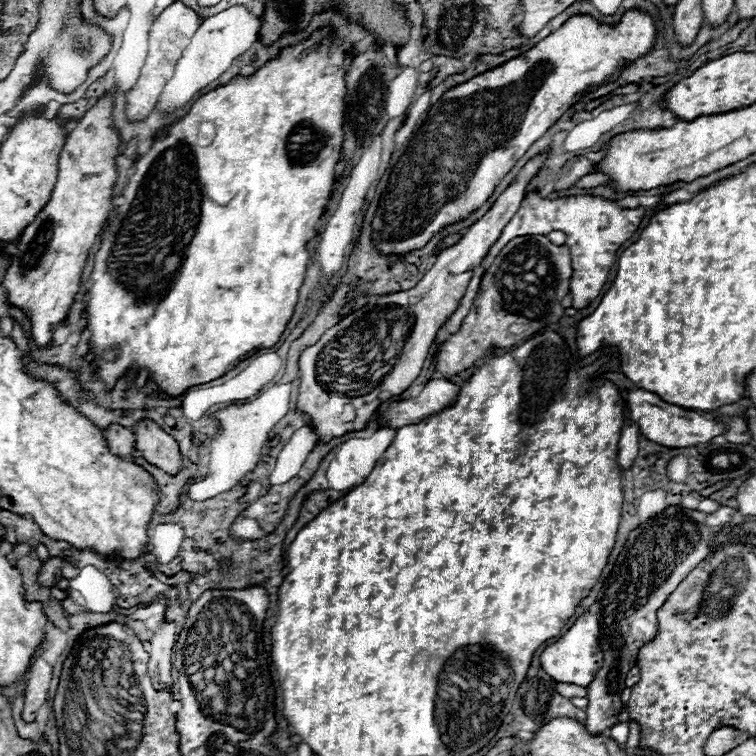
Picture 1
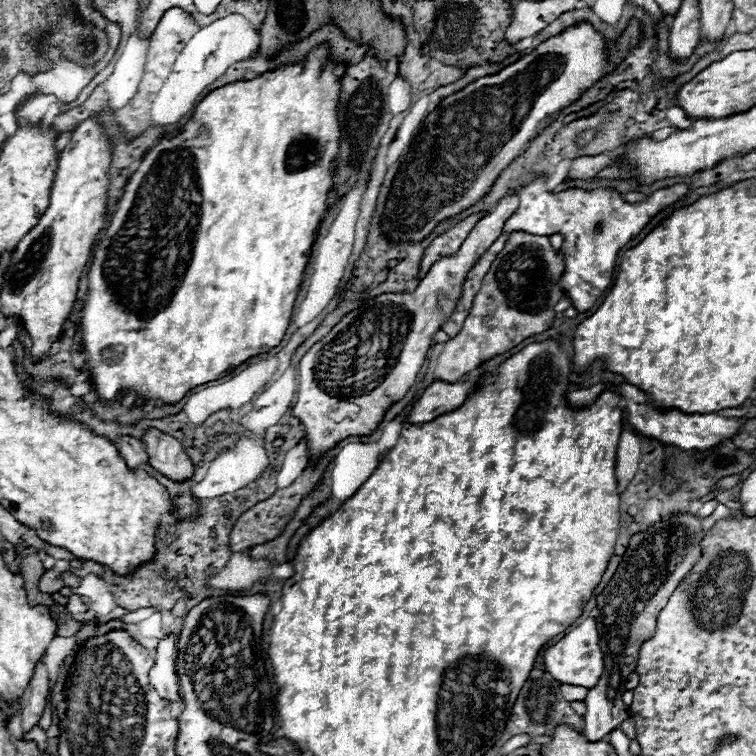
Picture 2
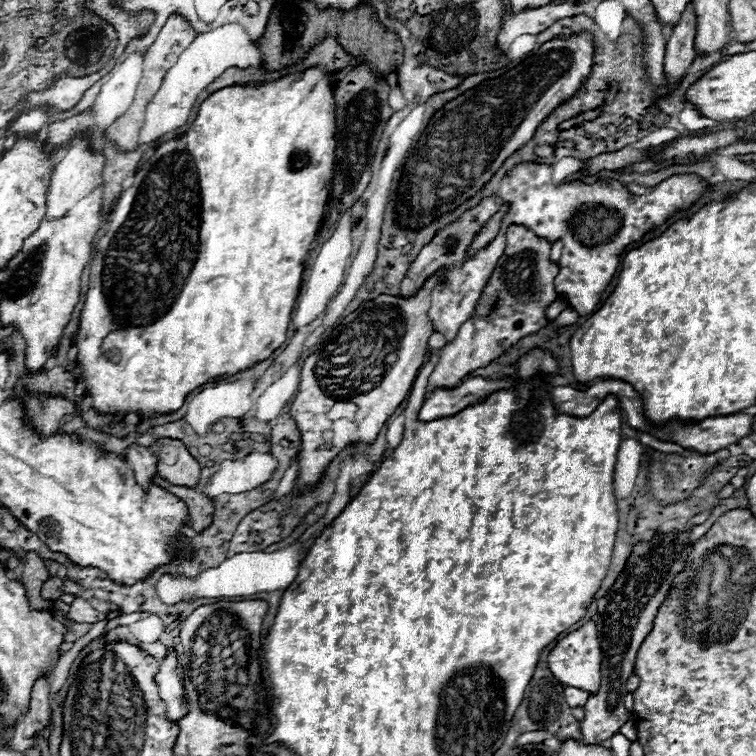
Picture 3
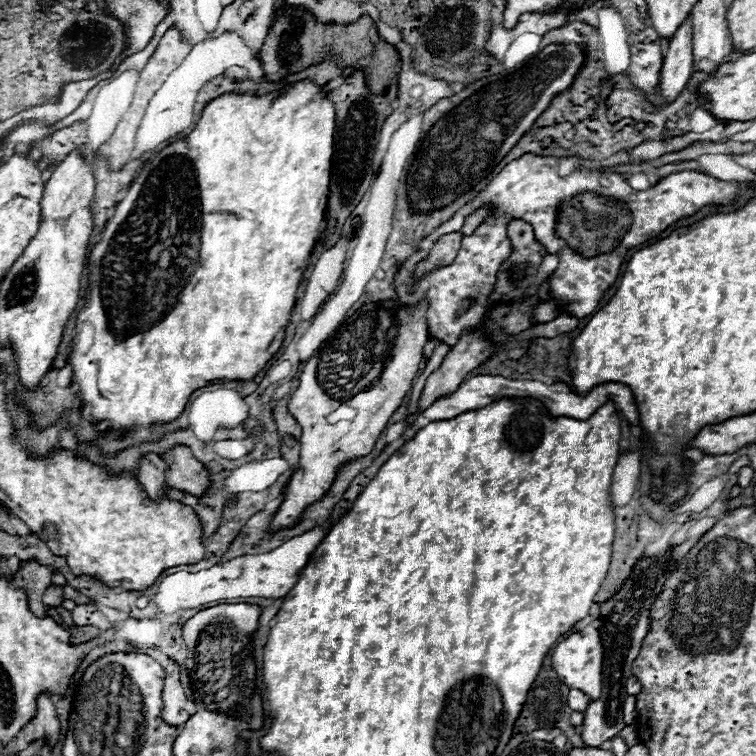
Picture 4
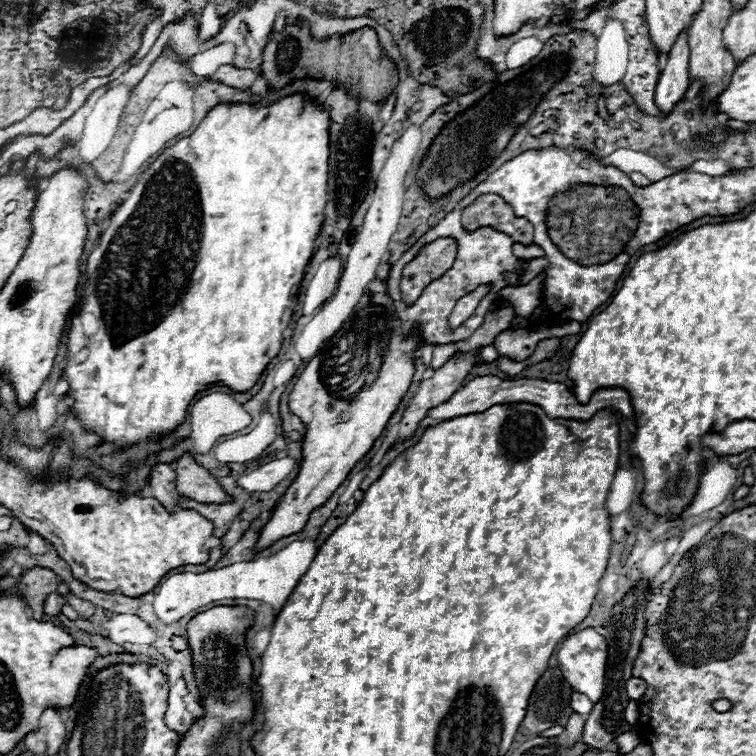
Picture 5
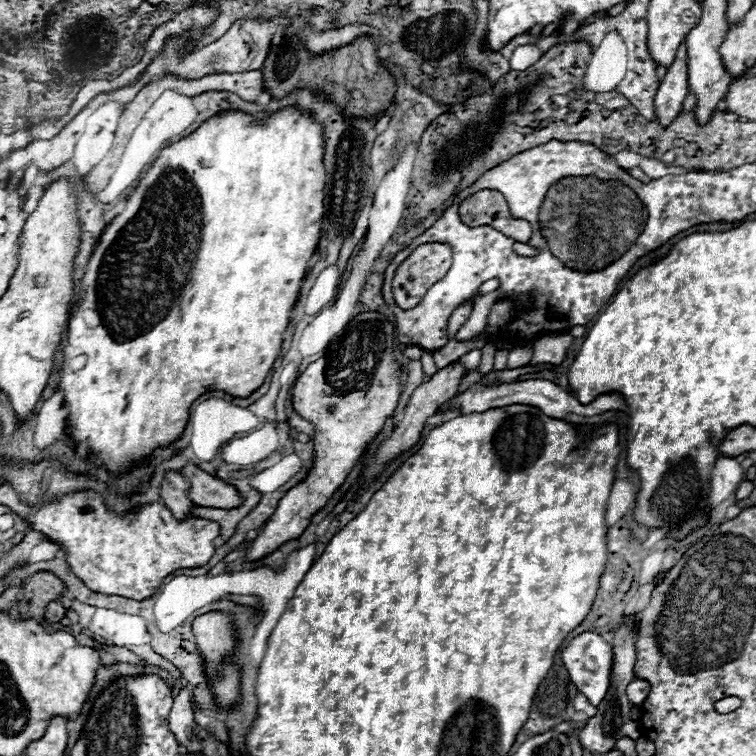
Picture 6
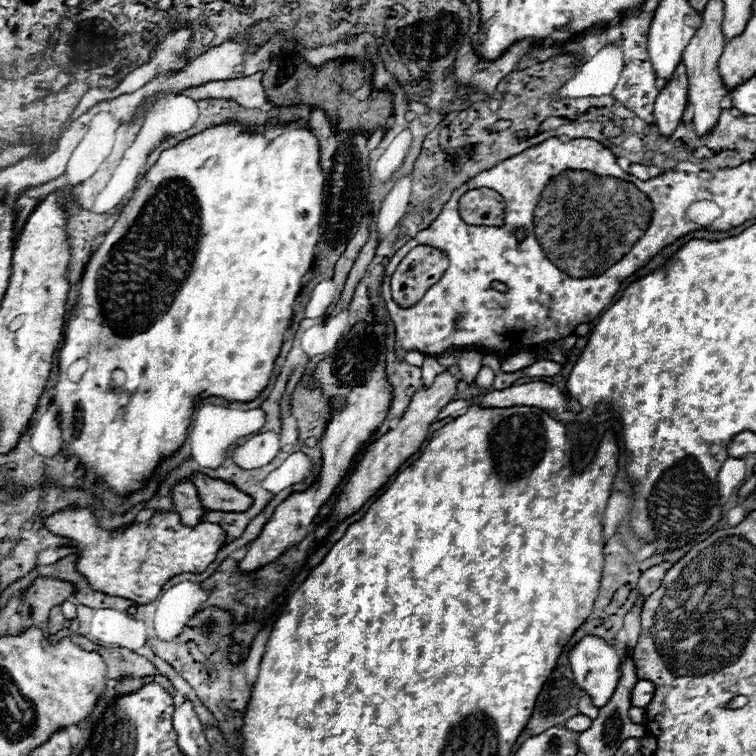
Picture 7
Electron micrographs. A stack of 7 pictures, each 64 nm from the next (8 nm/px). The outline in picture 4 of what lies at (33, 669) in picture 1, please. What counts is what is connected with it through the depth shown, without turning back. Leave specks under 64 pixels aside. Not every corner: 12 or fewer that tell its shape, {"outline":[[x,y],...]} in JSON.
{"outline":[[36,696],[36,716],[24,726],[28,742],[56,738],[60,722],[50,696]]}

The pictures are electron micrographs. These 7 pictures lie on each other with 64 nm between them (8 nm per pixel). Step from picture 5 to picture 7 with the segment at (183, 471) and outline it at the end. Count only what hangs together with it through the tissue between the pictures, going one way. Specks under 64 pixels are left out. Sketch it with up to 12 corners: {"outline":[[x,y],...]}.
{"outline":[[196,472],[190,482],[204,508],[248,510],[252,498],[234,484]]}

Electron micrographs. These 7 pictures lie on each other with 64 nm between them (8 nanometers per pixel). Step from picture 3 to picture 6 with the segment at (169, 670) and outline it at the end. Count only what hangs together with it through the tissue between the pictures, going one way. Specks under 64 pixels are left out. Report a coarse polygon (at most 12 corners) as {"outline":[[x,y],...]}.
{"outline":[[188,690],[174,694],[168,728],[188,752],[202,750]]}

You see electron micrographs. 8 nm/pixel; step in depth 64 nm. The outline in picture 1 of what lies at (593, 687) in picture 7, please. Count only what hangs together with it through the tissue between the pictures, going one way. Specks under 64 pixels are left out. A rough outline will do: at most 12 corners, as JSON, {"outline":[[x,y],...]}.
{"outline":[[584,612],[540,654],[558,682],[590,686],[602,666],[598,618]]}

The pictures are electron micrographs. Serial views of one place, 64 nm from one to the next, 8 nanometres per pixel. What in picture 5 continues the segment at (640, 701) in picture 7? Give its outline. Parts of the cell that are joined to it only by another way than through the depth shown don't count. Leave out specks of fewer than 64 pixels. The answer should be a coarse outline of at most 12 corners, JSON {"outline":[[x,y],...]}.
{"outline":[[644,680],[626,682],[628,698],[640,700],[646,692]]}

